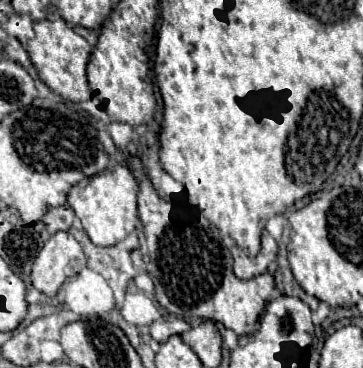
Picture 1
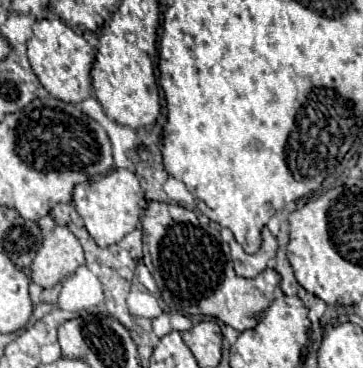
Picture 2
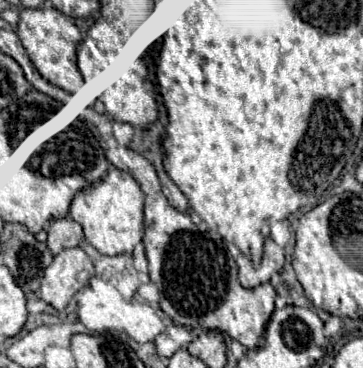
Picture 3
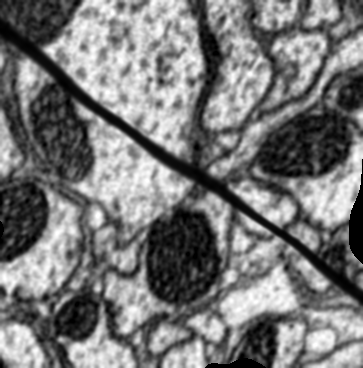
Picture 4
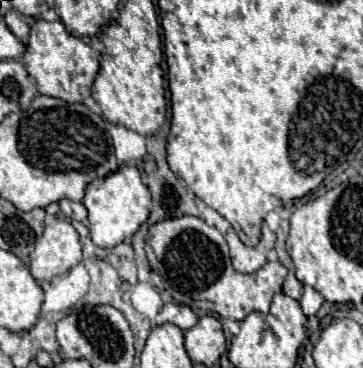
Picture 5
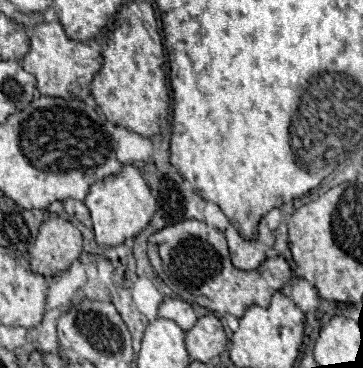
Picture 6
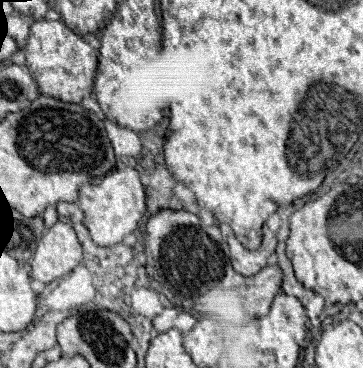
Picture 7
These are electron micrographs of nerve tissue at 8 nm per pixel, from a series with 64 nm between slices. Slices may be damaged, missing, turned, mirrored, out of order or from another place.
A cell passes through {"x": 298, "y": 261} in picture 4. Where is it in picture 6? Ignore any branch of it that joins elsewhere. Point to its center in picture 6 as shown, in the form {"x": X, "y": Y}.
{"x": 58, "y": 245}

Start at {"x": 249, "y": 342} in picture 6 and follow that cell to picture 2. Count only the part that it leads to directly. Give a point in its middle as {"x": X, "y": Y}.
{"x": 273, "y": 348}

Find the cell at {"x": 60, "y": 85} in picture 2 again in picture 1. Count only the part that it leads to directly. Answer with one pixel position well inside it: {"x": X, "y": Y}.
{"x": 57, "y": 52}

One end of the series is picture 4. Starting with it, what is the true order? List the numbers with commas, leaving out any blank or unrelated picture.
4, 3, 1, 2, 7, 5, 6

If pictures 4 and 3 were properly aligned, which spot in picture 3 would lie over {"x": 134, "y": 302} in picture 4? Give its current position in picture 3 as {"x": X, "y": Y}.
{"x": 240, "y": 317}

